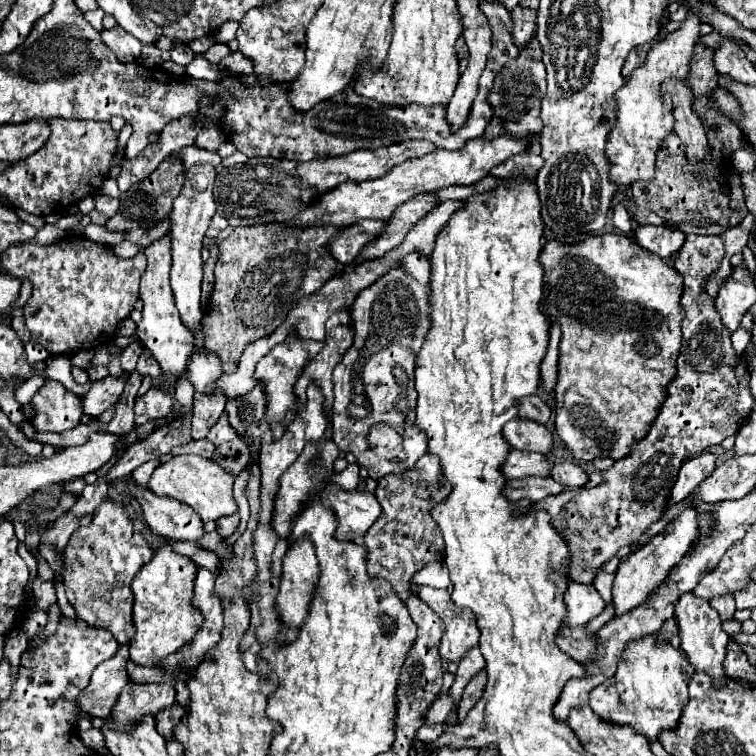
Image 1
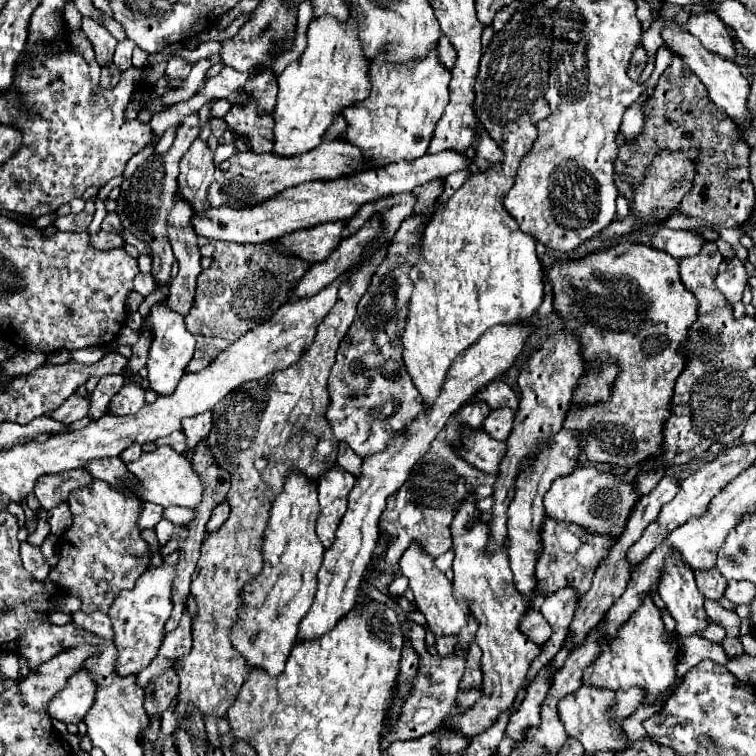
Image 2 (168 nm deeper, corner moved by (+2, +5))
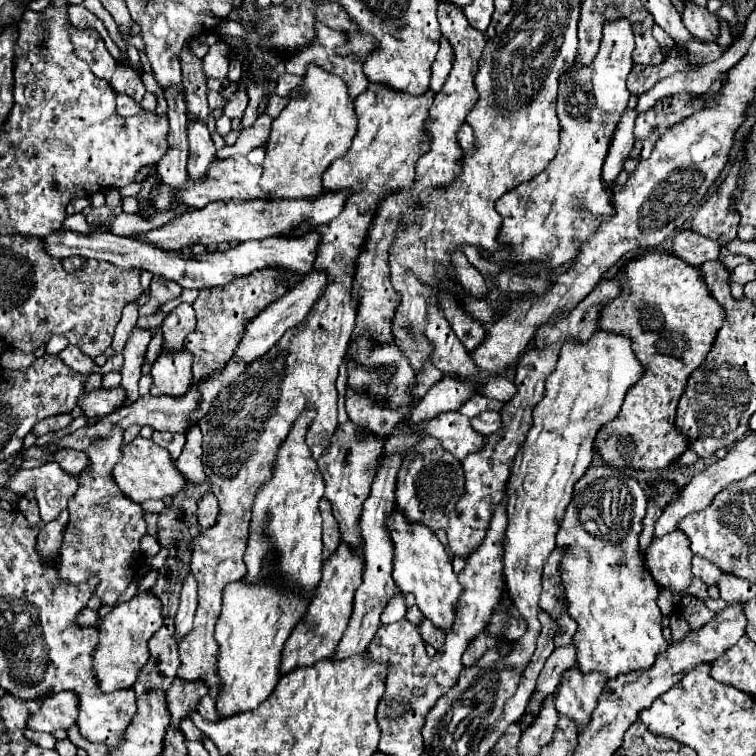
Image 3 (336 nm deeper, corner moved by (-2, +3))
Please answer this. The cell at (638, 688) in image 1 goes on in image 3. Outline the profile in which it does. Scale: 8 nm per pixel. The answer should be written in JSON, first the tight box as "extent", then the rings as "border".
{"extent":[557,466,671,678],"border":[[[589,466],[585,476],[575,484],[573,500],[565,508],[565,516],[559,522],[557,546],[567,548],[561,562],[563,584],[569,602],[569,614],[577,620],[579,628],[573,636],[577,646],[577,668],[581,674],[601,672],[607,678],[615,678],[621,672],[649,670],[657,654],[665,652],[671,642],[663,638],[663,614],[657,606],[659,588],[647,568],[643,566],[639,554],[639,534],[643,530],[643,516],[647,508],[647,496],[641,484],[627,476],[619,468],[609,466]]]}

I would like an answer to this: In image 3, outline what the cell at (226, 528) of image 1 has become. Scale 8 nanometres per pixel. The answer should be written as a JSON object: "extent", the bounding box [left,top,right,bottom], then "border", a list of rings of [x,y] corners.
{"extent":[199,494,219,528],"border":[[[207,494],[199,500],[199,526],[203,528],[211,528],[217,522],[219,516],[219,502],[213,494]]]}

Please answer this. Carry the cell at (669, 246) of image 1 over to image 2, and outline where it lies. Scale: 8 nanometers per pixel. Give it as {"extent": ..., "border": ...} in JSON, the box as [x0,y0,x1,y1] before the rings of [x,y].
{"extent":[653,228,707,260],"border":[[[661,228],[653,236],[653,248],[671,254],[677,260],[697,256],[697,252],[701,252],[705,242],[707,240],[701,234],[693,234],[687,230],[671,230],[671,228]]]}

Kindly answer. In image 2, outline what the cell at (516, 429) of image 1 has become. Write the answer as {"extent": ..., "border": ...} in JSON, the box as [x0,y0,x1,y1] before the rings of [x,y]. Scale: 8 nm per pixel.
{"extent":[485,408,515,440],"border":[[[499,408],[499,410],[493,410],[487,418],[485,418],[485,432],[489,436],[493,436],[495,440],[507,440],[509,432],[511,432],[511,426],[513,426],[513,416],[515,412],[509,410],[509,408]]]}

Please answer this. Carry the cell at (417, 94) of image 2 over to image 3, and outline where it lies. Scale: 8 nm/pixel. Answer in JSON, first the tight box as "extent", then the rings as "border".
{"extent":[177,82,435,700],"border":[[[369,82],[367,90],[357,96],[357,134],[347,154],[331,162],[323,174],[323,190],[353,190],[353,198],[349,198],[349,206],[345,206],[345,214],[329,222],[329,226],[321,226],[323,240],[321,250],[317,250],[315,268],[329,272],[329,286],[305,322],[287,330],[277,344],[279,348],[275,346],[275,360],[281,364],[263,364],[263,360],[253,362],[249,372],[245,372],[233,386],[221,390],[209,414],[205,414],[199,422],[203,432],[203,466],[221,510],[215,526],[203,530],[193,544],[191,572],[199,582],[199,606],[195,612],[193,632],[179,644],[181,666],[177,676],[183,682],[205,682],[213,700],[219,698],[223,686],[217,672],[219,644],[213,632],[221,614],[223,588],[247,574],[243,554],[249,538],[253,500],[257,490],[273,476],[277,452],[307,406],[317,410],[305,436],[313,458],[317,460],[331,446],[331,436],[337,430],[335,380],[355,328],[359,304],[353,296],[357,258],[365,250],[367,234],[381,198],[403,188],[411,188],[413,184],[415,162],[431,146],[431,134],[425,128],[425,120],[429,118],[433,98],[435,92],[431,88],[425,94],[415,96],[375,82]]]}

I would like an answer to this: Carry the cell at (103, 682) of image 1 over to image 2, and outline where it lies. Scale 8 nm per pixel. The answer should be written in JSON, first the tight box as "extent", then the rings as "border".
{"extent":[49,670,95,724],"border":[[[79,670],[71,676],[69,684],[53,700],[49,700],[49,718],[65,724],[77,724],[83,720],[95,700],[95,682],[87,670]]]}

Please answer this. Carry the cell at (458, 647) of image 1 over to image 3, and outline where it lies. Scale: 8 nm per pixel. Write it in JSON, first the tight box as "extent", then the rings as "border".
{"extent":[389,510,463,632],"border":[[[395,510],[393,518],[389,518],[391,540],[395,544],[395,560],[393,560],[393,580],[401,592],[413,592],[417,598],[419,610],[429,618],[437,628],[449,632],[457,618],[459,596],[463,594],[463,586],[457,580],[457,574],[451,568],[451,560],[439,542],[439,538],[427,528],[401,518],[401,512]]]}

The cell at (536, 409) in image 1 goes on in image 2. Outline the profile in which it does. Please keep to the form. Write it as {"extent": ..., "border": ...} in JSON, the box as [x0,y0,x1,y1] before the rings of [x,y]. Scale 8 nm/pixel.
{"extent":[475,380,519,410],"border":[[[493,380],[489,386],[479,390],[475,396],[481,396],[481,400],[485,400],[485,404],[489,404],[489,408],[507,406],[511,410],[517,410],[517,406],[519,406],[515,392],[501,380]]]}

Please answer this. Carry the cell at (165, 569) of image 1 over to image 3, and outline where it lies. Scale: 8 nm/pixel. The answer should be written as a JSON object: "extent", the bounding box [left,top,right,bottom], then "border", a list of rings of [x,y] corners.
{"extent":[95,590,163,692],"border":[[[145,590],[137,596],[133,596],[129,602],[117,604],[99,624],[101,642],[95,658],[95,674],[101,682],[101,690],[113,692],[119,688],[131,688],[141,672],[141,668],[149,662],[149,638],[163,626],[163,614],[161,614],[161,600],[151,592]]]}

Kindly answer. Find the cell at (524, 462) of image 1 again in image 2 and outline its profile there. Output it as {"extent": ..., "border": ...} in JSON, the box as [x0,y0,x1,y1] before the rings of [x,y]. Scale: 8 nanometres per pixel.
{"extent":[459,432,507,476],"border":[[[467,432],[465,434],[465,448],[461,448],[459,456],[479,468],[481,472],[497,476],[499,462],[505,456],[507,448],[505,442],[493,440],[487,432]]]}

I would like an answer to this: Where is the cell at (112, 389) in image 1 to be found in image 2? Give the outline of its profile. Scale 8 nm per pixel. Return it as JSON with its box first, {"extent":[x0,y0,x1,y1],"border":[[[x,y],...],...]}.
{"extent":[49,394,89,424],"border":[[[73,394],[69,400],[65,400],[65,404],[61,404],[61,408],[53,410],[49,414],[49,418],[61,422],[61,424],[71,424],[75,420],[81,420],[87,416],[89,410],[89,398],[81,398],[77,394]]]}

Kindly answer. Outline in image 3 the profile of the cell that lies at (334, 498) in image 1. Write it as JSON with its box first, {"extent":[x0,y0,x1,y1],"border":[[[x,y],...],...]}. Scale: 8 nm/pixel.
{"extent":[319,498,341,558],"border":[[[321,498],[319,510],[321,510],[321,516],[323,516],[323,544],[325,544],[323,550],[325,550],[325,558],[327,558],[341,544],[341,532],[339,532],[339,522],[335,520],[331,504],[329,504],[327,498]]]}

